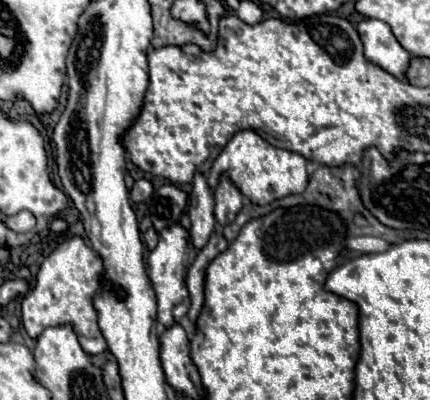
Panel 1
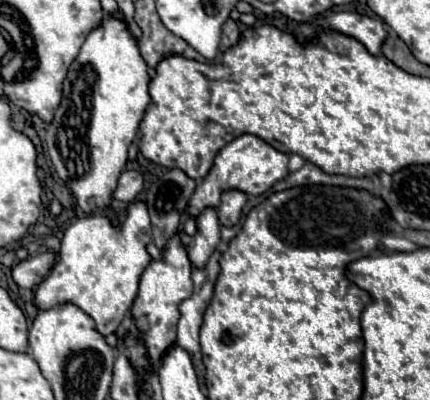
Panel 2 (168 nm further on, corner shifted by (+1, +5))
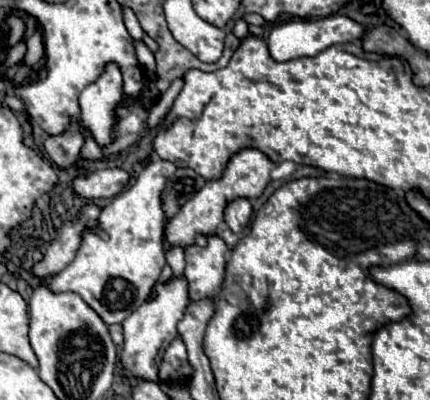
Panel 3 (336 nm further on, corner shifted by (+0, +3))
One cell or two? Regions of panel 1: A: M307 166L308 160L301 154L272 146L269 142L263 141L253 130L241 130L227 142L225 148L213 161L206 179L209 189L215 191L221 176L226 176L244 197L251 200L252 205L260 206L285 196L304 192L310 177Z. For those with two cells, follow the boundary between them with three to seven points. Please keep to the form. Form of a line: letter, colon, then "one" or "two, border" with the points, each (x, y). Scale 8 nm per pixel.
A: one

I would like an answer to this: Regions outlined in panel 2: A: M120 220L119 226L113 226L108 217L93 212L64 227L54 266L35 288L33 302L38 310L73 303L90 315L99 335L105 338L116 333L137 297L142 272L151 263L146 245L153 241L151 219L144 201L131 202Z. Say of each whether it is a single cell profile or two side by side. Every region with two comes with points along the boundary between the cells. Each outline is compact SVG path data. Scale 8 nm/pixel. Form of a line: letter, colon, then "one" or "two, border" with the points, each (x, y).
A: one

